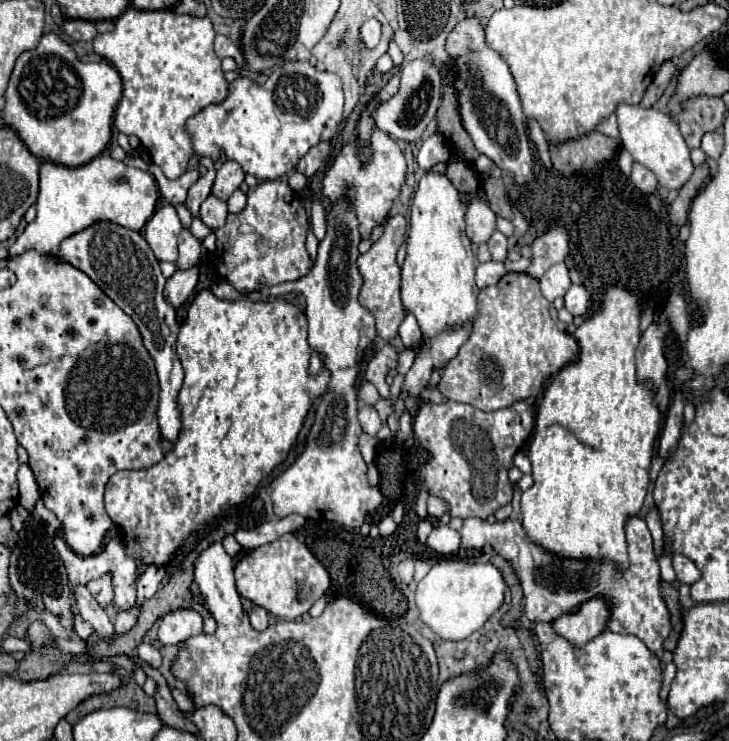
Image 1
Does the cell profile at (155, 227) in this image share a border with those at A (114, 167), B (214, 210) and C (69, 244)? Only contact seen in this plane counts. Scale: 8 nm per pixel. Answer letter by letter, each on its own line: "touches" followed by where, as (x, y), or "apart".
A: touches (150, 217)
B: apart
C: touches (150, 246)

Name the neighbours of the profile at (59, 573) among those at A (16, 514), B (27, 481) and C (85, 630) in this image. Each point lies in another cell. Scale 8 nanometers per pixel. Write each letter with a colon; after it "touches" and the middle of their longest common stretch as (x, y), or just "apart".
A: touches (24, 522)
B: touches (34, 505)
C: touches (72, 621)

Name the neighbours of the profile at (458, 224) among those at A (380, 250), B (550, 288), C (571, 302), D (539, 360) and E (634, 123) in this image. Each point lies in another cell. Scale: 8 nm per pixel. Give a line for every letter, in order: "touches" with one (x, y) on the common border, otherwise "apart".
A: touches (399, 290)
B: apart
C: apart
D: touches (477, 306)
E: apart

